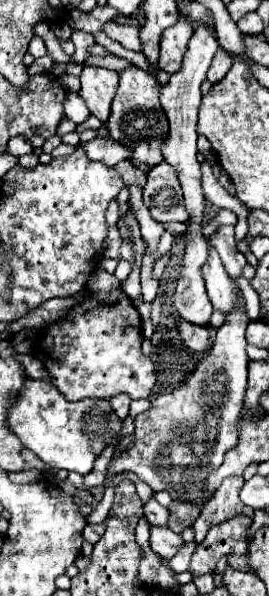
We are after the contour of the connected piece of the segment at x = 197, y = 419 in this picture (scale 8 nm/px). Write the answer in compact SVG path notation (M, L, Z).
M240 289L236 293L238 305L218 329L210 355L180 389L158 395L150 409L134 419L136 439L132 449L114 457L110 473L130 471L152 487L152 491L170 493L174 501L204 505L212 497L212 491L208 491L208 477L222 465L224 453L236 447L248 377L244 333L250 319L244 293Z

